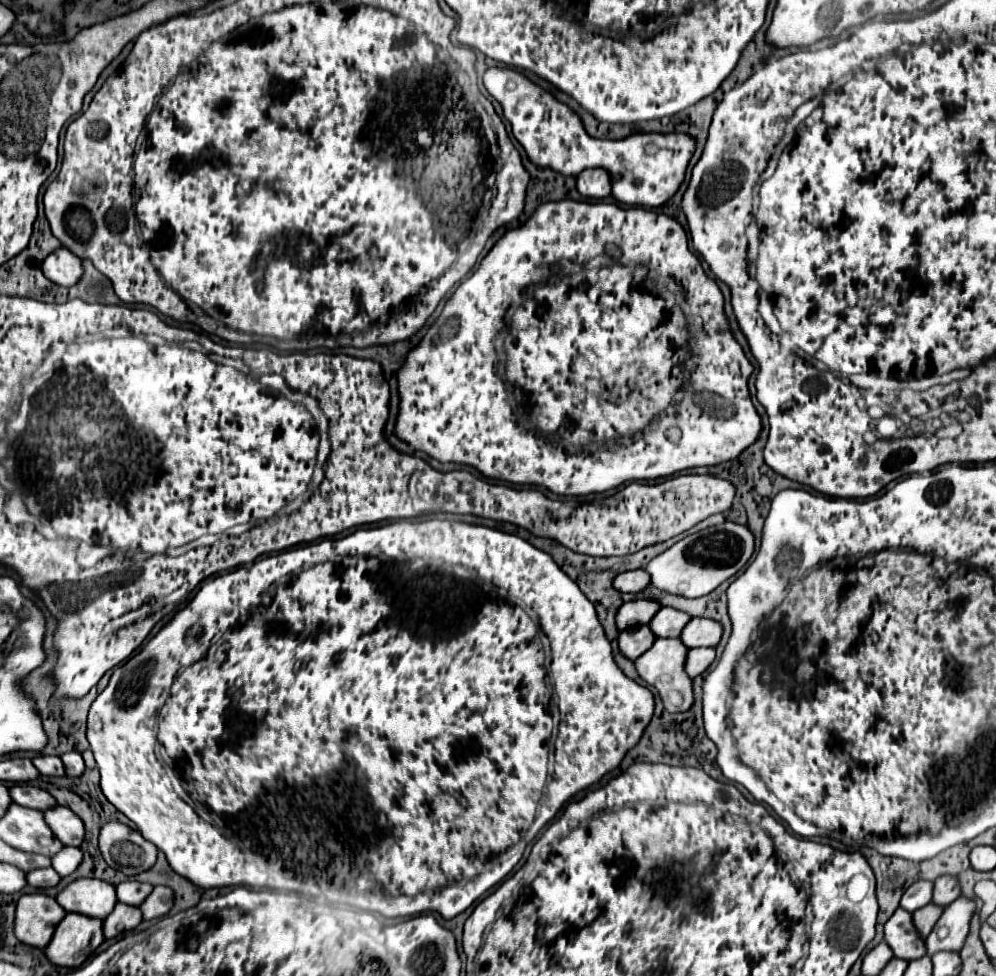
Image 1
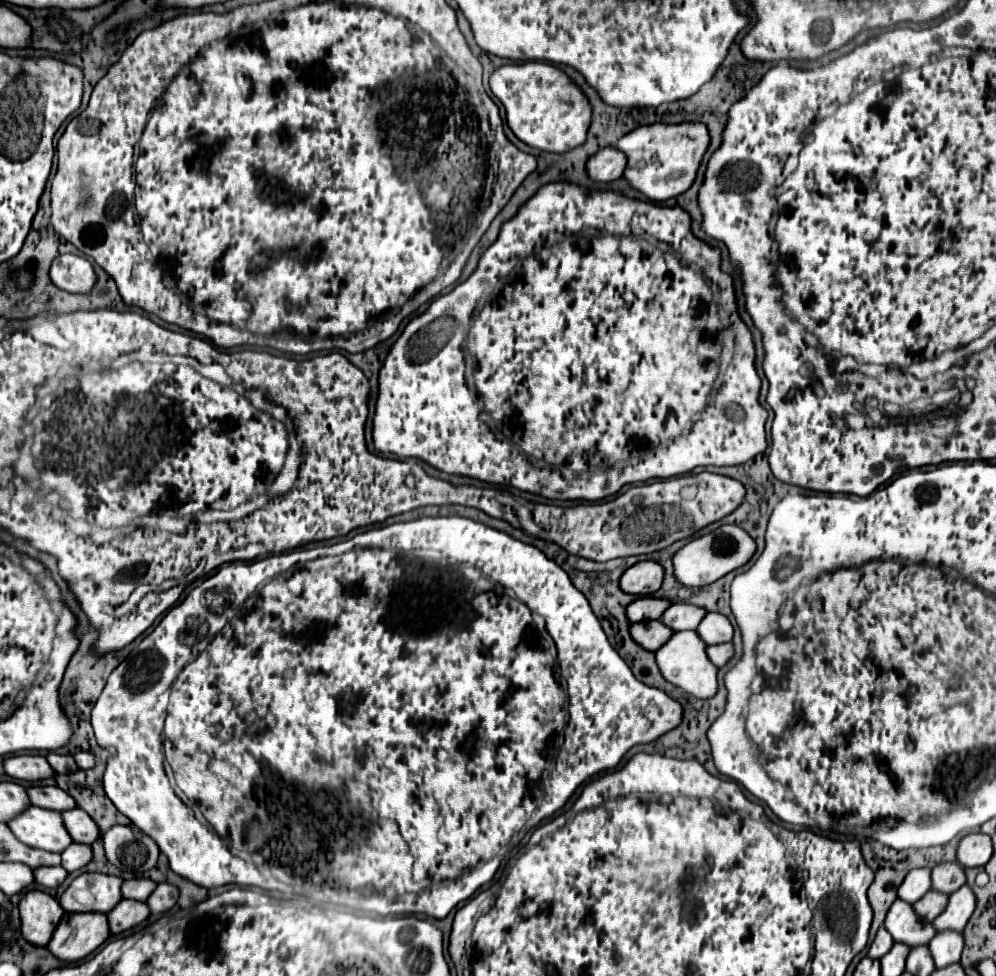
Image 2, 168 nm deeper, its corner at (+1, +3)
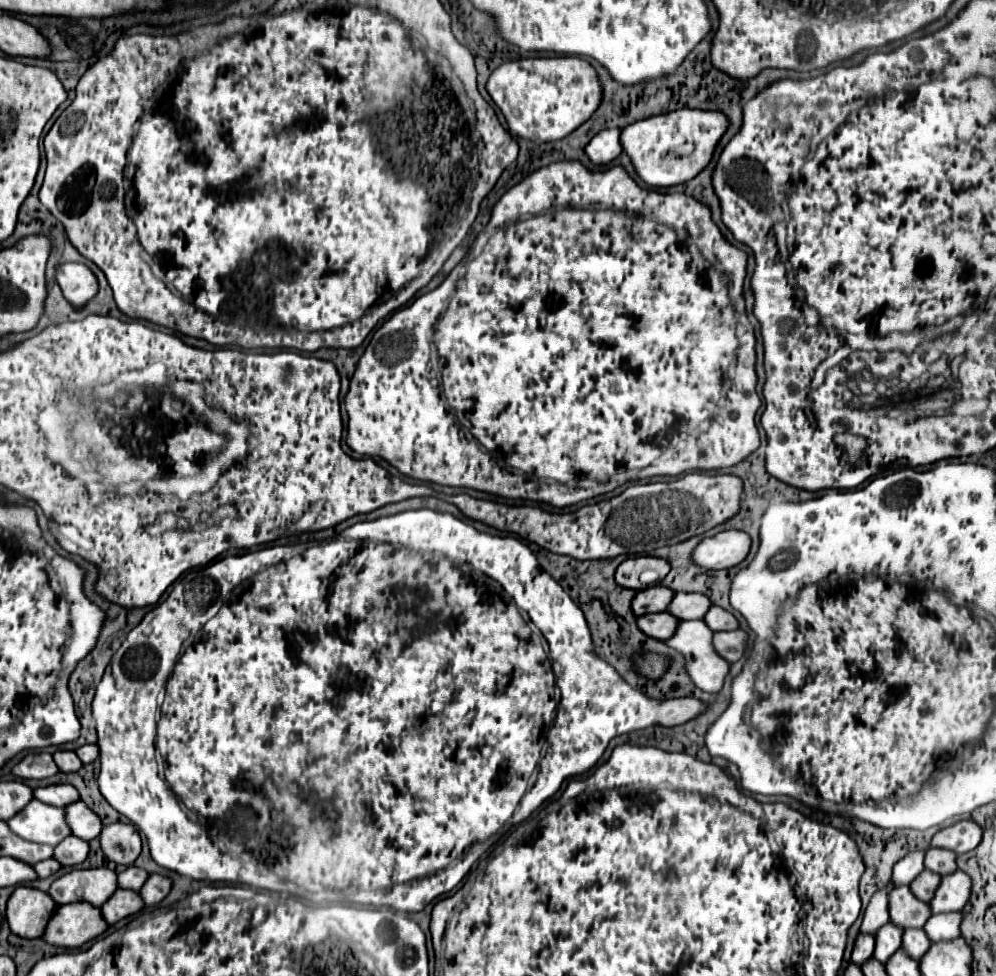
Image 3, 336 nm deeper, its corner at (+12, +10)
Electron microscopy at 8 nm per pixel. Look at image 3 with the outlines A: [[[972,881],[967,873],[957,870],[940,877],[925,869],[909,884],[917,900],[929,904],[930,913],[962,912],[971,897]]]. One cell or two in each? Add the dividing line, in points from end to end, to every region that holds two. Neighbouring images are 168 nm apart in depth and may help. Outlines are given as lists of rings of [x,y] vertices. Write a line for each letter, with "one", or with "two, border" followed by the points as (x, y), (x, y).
A: two, border (941, 878), (934, 891), (929, 903)

